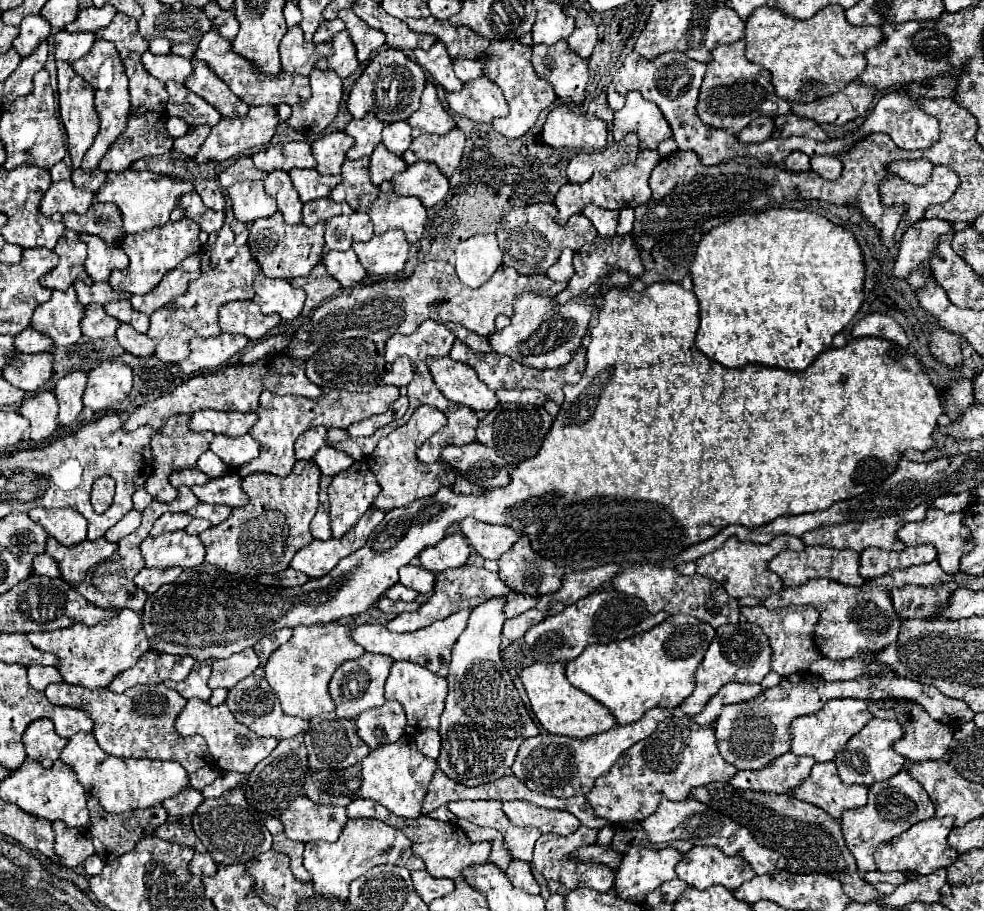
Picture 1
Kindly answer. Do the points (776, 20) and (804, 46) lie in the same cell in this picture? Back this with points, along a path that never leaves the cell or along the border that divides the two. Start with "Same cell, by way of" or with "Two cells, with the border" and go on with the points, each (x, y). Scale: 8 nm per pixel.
Same cell, by way of (792, 33)

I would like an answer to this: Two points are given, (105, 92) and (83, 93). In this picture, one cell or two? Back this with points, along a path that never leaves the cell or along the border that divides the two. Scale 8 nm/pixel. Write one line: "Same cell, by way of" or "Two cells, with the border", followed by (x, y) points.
Two cells, with the border (71, 64), (72, 69), (78, 75), (81, 75), (94, 89), (95, 108), (100, 118), (100, 132), (96, 135), (92, 146), (86, 151), (82, 161)

